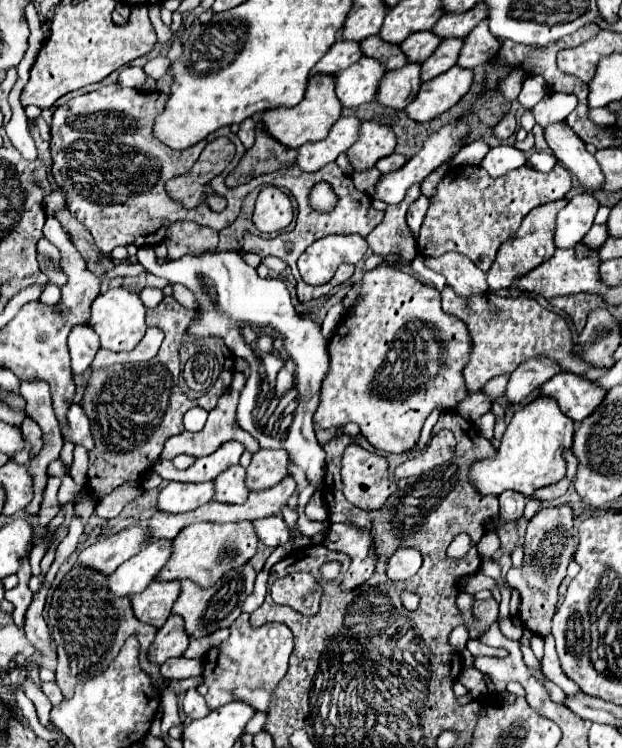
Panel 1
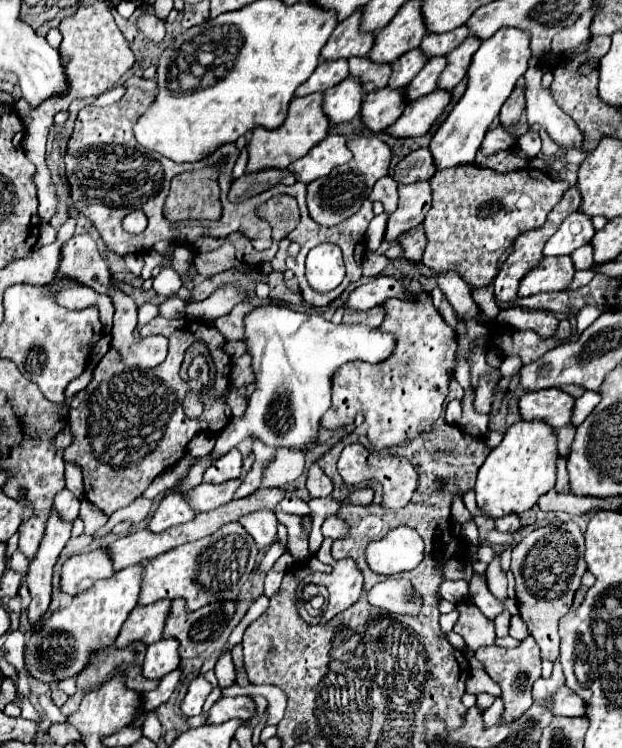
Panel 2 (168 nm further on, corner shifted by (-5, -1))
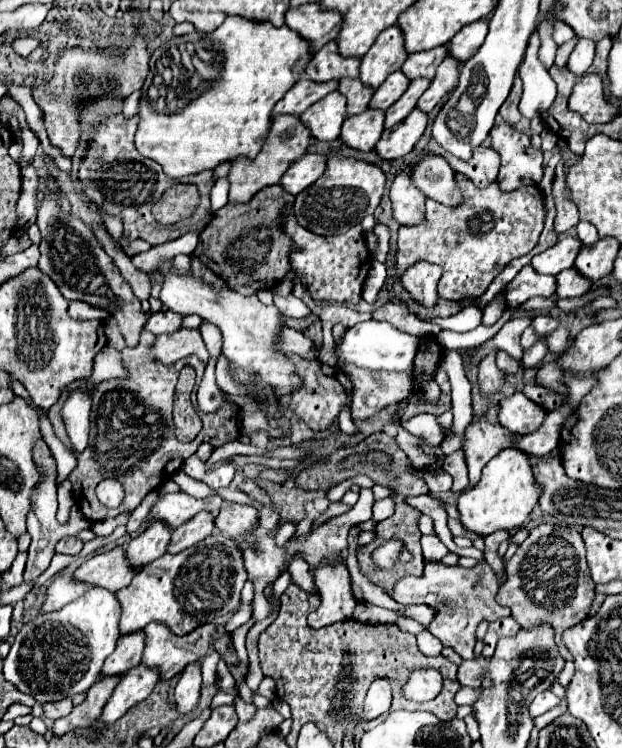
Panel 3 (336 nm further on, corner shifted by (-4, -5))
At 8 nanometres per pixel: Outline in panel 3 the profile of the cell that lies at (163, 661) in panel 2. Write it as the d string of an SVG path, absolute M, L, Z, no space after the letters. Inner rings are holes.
M143 664L131 668L113 690L113 696L103 708L101 720L107 722L109 726L115 724L131 706L143 702L157 686L157 682L159 682L159 670L151 670L149 666Z

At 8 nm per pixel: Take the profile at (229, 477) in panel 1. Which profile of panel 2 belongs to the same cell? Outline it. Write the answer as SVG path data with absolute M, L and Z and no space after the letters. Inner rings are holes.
M240 478L228 480L224 484L206 484L204 482L200 486L194 486L188 492L184 492L184 498L194 512L210 512L218 506L228 504L238 486L240 486Z

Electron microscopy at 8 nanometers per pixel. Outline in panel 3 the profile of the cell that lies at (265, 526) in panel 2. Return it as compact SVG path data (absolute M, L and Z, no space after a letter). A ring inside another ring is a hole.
M225 504L215 518L215 526L231 538L251 534L251 530L257 530L259 526L259 512L253 506Z

